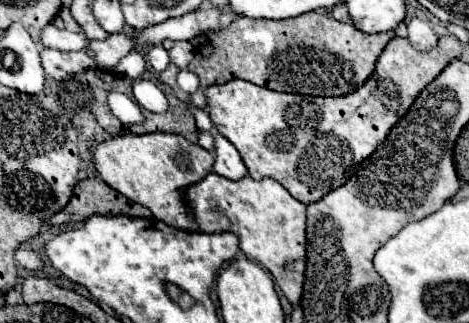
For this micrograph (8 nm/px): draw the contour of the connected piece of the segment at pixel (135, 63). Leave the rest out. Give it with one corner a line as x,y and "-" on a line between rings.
135,48
115,66
115,72
119,76
125,76
125,78
141,78
141,74
147,70
147,62
143,58
141,52
137,52

